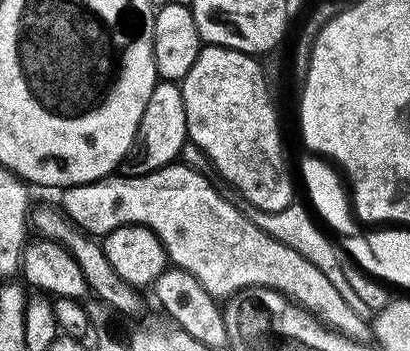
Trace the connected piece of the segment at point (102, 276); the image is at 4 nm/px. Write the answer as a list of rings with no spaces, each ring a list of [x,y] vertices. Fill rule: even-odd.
[[[34,207],[31,212],[31,228],[36,235],[43,240],[53,240],[61,244],[73,256],[75,262],[82,268],[83,274],[88,280],[88,287],[92,295],[98,301],[104,302],[114,313],[126,312],[127,315],[133,316],[141,308],[141,300],[132,284],[123,282],[115,274],[111,262],[107,262],[105,251],[101,248],[100,243],[94,237],[84,233],[80,228],[74,226],[56,207],[37,208]],[[137,295],[137,296],[136,296]]]

